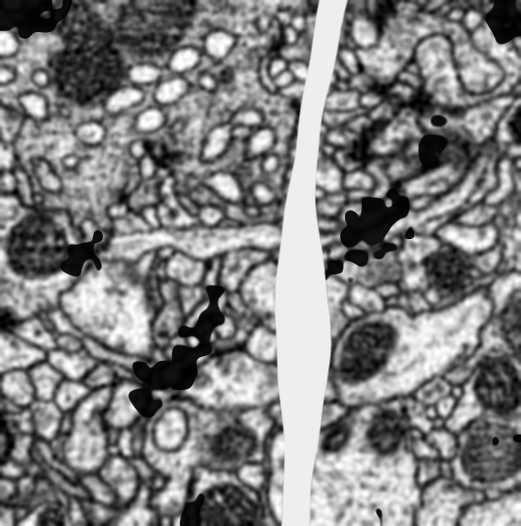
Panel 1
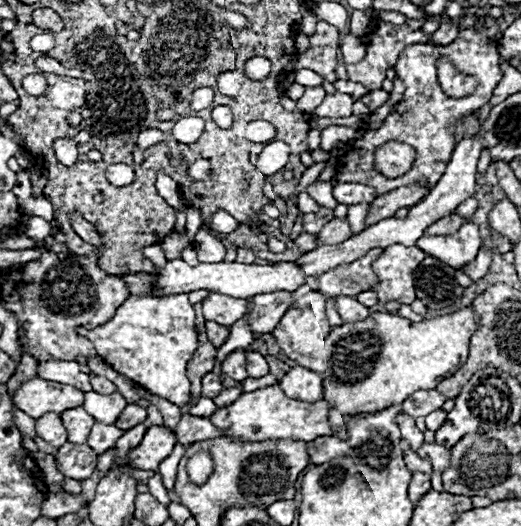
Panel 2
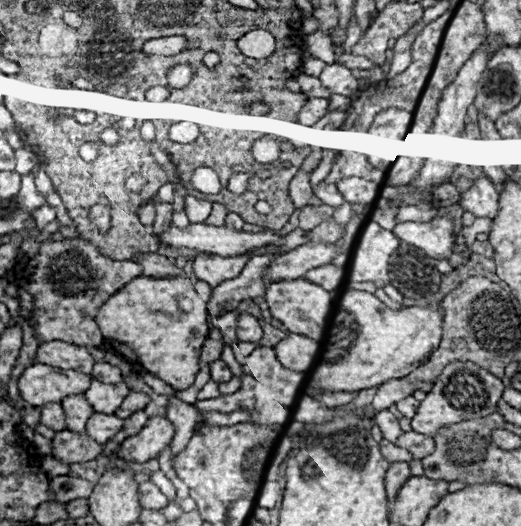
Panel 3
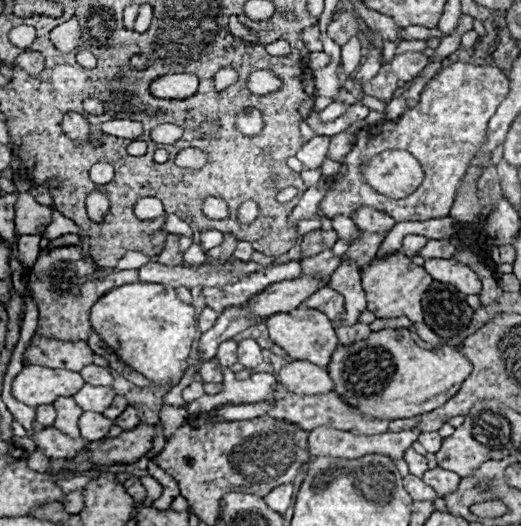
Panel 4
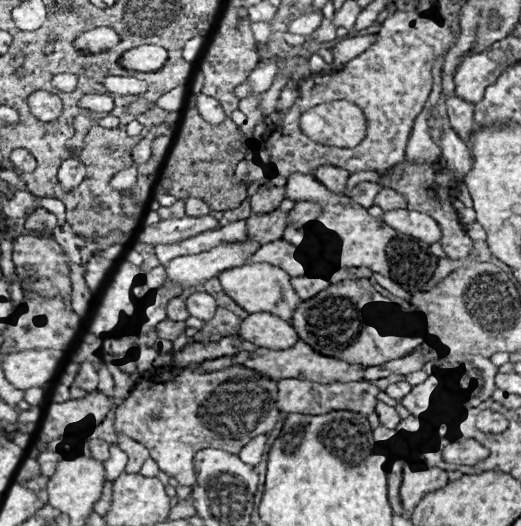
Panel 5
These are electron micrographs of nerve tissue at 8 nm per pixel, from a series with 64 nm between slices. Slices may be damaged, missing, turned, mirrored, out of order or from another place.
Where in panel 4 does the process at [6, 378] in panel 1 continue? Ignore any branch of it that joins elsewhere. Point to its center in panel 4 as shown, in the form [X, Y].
[47, 415]

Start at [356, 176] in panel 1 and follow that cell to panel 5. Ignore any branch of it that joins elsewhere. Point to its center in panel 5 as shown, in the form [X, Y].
[334, 178]

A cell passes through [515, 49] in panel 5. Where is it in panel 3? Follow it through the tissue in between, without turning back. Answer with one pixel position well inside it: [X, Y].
[506, 78]

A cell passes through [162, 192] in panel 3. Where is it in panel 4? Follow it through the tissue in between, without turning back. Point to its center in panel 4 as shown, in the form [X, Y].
[182, 229]

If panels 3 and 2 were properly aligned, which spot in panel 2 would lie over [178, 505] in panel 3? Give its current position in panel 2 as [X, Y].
[175, 514]

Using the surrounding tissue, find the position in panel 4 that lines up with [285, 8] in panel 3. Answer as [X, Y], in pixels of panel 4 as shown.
[294, 45]

